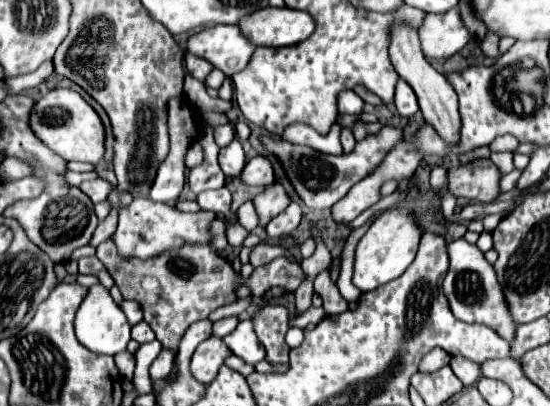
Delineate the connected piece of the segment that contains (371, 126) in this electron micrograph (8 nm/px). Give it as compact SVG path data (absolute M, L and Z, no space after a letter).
M358 119L350 129L352 129L352 133L354 133L356 139L364 139L366 135L372 135L374 131L380 131L380 127L382 127L380 123L364 123L364 121Z

